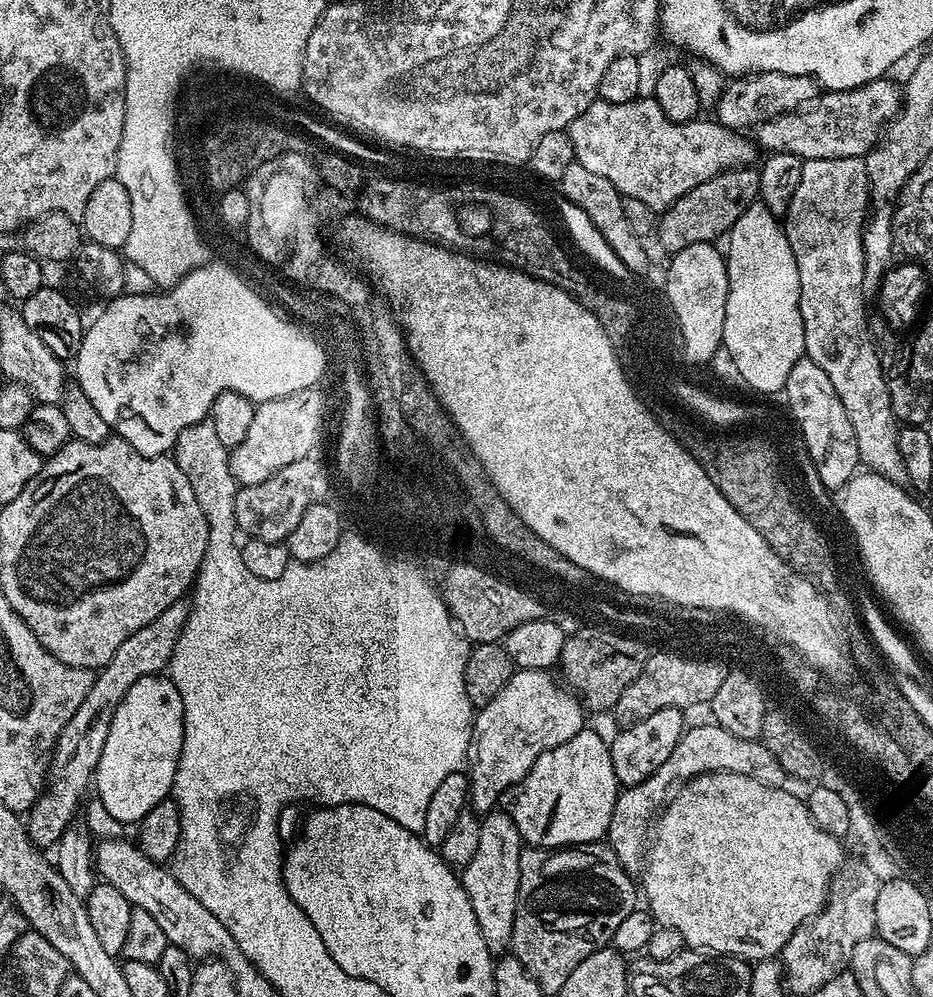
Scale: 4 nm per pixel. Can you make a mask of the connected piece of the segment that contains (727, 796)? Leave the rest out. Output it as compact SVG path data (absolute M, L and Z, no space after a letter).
M707 772L695 776L688 783L681 784L675 789L674 795L654 821L654 839L647 849L646 859L642 864L642 877L644 876L642 896L643 899L644 896L648 899L647 911L659 927L678 930L678 934L682 934L689 949L703 950L717 956L735 956L736 959L745 962L771 960L783 953L786 942L790 942L794 930L798 930L801 924L807 924L813 916L824 909L828 903L828 886L832 883L832 877L840 871L846 860L844 848L840 845L843 843L837 837L822 831L810 818L807 803L788 791L787 787L771 788L754 778L729 772Z

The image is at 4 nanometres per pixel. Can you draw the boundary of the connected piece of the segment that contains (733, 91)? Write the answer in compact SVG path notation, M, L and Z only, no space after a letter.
M750 72L729 79L721 92L721 97L714 109L714 116L719 123L733 130L755 129L770 118L778 118L787 112L797 111L816 99L817 81L811 76L791 76L777 72Z

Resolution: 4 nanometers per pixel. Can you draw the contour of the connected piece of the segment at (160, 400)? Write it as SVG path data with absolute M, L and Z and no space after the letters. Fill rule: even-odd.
M206 266L195 268L167 290L157 291L160 292L157 296L121 294L109 299L105 303L108 305L97 314L96 321L93 324L91 321L85 327L82 346L74 357L74 365L76 364L75 383L79 384L81 390L86 394L86 398L90 398L94 410L98 410L98 414L102 414L102 419L106 421L109 429L119 439L134 446L134 450L138 450L138 454L163 456L171 453L175 449L178 434L182 434L182 430L186 430L188 426L194 426L200 420L209 419L213 402L223 392L237 392L246 397L247 400L259 402L282 398L286 394L294 394L298 390L317 387L325 379L325 376L320 373L320 347L317 344L312 344L311 338L304 336L300 338L300 332L294 332L296 328L288 331L288 324L284 324L284 321L276 322L268 307L260 303L260 300L256 300L256 296L252 296L252 292L248 292L248 288L244 288L244 284L240 284L240 279L236 280L240 274L237 269L226 266L223 268L207 268ZM232 292L236 295L236 312L232 309Z

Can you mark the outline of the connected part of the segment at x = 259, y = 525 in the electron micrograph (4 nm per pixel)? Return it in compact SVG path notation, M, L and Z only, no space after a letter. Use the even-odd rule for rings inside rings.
M310 456L298 462L290 462L290 466L282 466L278 474L266 478L266 482L249 484L241 487L236 493L236 523L241 533L253 540L265 540L279 544L287 541L288 535L298 526L302 514L310 510L310 506L327 499L330 486L327 470Z

